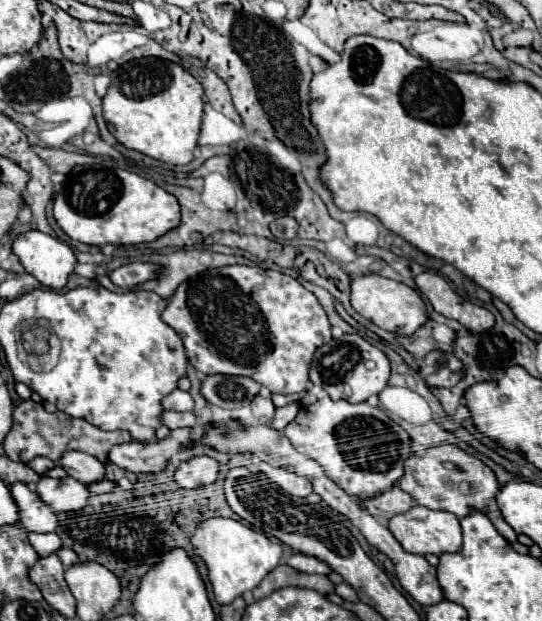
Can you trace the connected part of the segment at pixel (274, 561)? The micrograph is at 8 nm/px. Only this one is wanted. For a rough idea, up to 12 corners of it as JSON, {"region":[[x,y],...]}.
{"region":[[235,519],[189,539],[219,605],[255,589],[282,546]]}

